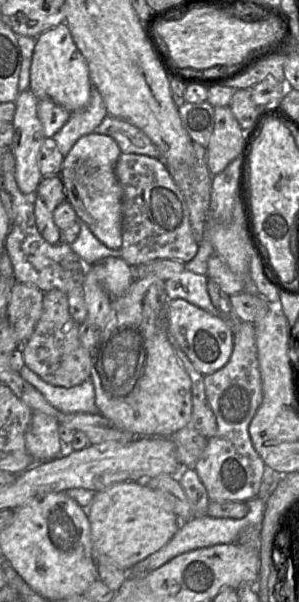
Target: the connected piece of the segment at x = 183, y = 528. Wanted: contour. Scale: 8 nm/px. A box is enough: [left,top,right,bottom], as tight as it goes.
[127,496,266,577]

